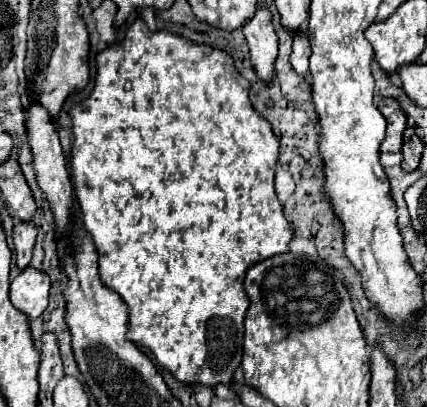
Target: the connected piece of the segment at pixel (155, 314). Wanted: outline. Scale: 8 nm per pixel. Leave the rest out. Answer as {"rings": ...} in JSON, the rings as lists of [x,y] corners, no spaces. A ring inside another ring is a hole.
{"rings":[[[141,16],[127,26],[121,40],[105,46],[97,54],[97,74],[93,92],[69,110],[73,142],[71,142],[71,180],[75,186],[75,198],[79,200],[79,210],[83,224],[91,234],[97,254],[99,272],[103,284],[115,290],[129,308],[129,340],[139,346],[149,348],[157,362],[175,374],[177,380],[185,384],[207,384],[215,386],[219,382],[229,384],[235,368],[241,364],[243,356],[243,314],[249,306],[247,294],[243,292],[243,276],[249,266],[261,262],[273,254],[287,252],[287,244],[293,238],[289,222],[283,216],[283,208],[273,190],[273,174],[277,168],[279,140],[273,134],[271,124],[257,114],[249,100],[249,80],[245,80],[233,66],[233,58],[209,44],[197,44],[171,30],[151,32]]]}

